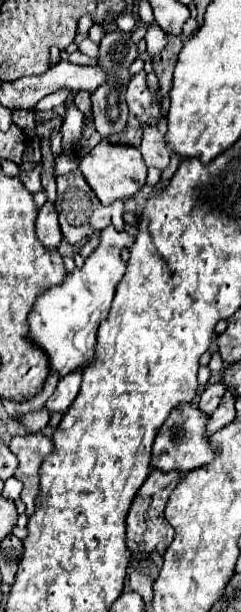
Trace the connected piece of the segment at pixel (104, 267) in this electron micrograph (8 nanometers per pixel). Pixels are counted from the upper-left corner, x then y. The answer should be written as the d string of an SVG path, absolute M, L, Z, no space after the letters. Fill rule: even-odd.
M111 225L106 227L100 235L98 249L86 259L84 267L68 273L60 287L44 291L28 317L30 339L48 353L50 367L60 375L66 375L76 367L86 367L94 357L96 331L100 327L100 321L108 317L116 285L126 271L126 263L120 255L124 245L128 245L126 231L120 233Z

